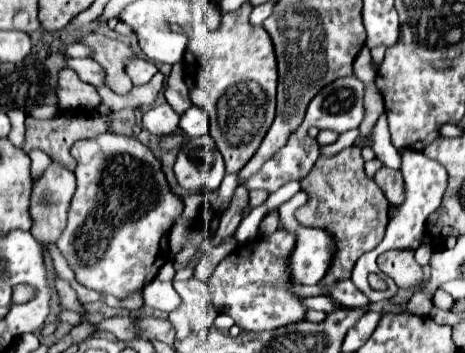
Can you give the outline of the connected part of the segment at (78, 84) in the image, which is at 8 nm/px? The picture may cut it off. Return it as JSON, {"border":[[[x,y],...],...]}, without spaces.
{"border":[[[64,68],[58,76],[60,84],[60,108],[94,108],[102,104],[98,88],[80,80],[76,72]]]}

